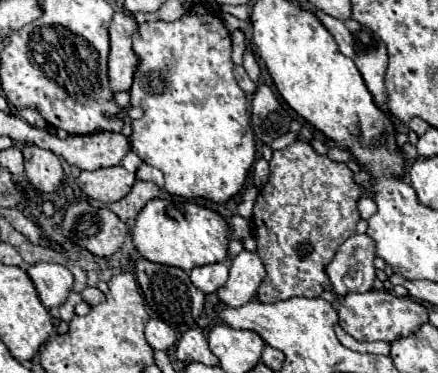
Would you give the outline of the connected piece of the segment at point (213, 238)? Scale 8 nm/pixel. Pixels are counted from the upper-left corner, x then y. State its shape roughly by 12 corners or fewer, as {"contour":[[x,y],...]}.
{"contour":[[152,199],[132,227],[148,261],[194,267],[228,259],[216,211]]}

